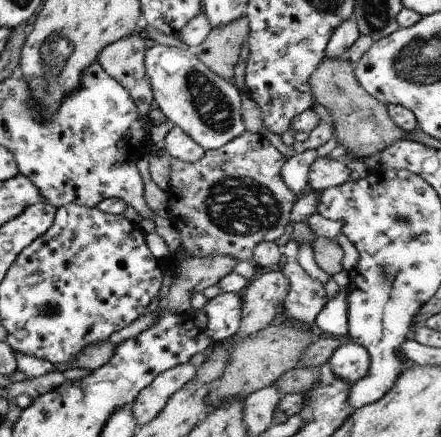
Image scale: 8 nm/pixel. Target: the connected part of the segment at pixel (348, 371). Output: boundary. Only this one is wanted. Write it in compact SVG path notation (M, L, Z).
M352 341L341 344L331 354L327 364L339 379L352 386L367 375L370 355L365 347Z

